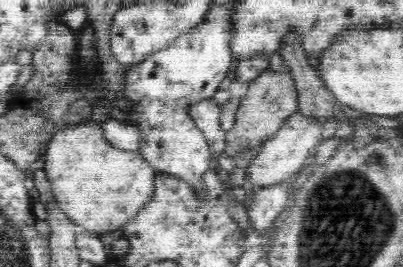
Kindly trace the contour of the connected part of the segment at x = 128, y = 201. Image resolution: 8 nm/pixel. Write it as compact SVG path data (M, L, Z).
M96 126L70 128L55 135L40 163L50 180L57 205L81 231L102 234L123 229L135 220L155 194L155 177L158 172L145 162L138 151L121 150L110 145L100 136L100 130Z

